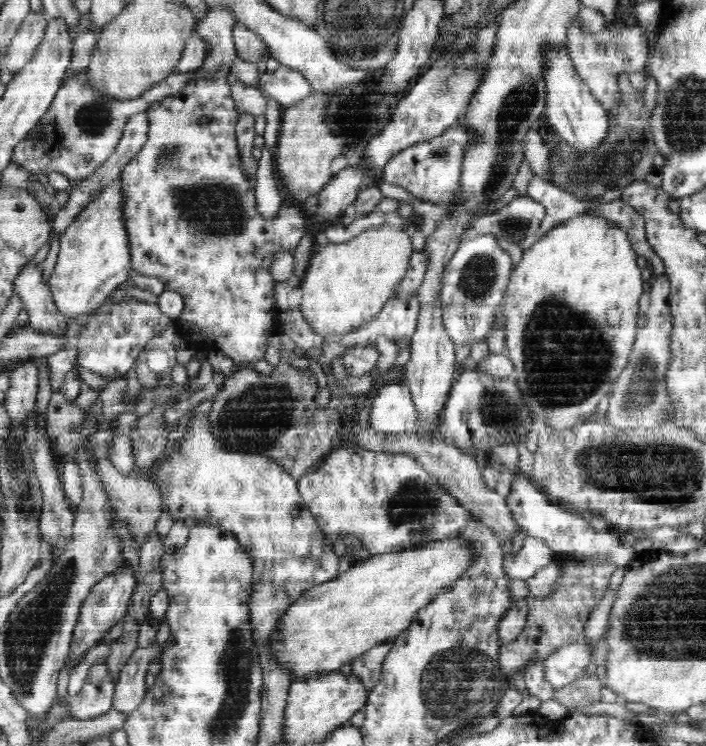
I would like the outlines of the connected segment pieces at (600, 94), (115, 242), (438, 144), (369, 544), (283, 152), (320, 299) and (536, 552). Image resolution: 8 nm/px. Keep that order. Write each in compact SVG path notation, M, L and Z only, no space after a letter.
M578 15L571 22L567 30L566 46L571 61L582 77L582 80L590 87L592 94L598 99L598 102L608 112L613 109L619 101L619 90L616 74L621 72L641 72L647 64L648 41L644 38L643 30L637 22L633 26L626 23L614 22L604 30L598 32L582 31L578 23Z
M114 182L108 186L100 196L97 196L86 205L80 216L72 225L64 230L60 236L60 253L52 276L48 281L49 292L52 293L52 302L56 305L60 316L68 320L83 317L100 309L107 298L123 283L126 282L133 268L131 267L131 250L128 244L128 232L125 230L122 207L125 199L122 198L121 182Z
M462 120L448 126L448 130L436 138L428 138L414 146L401 150L395 154L388 164L383 166L382 180L384 183L398 186L410 192L415 198L423 202L432 202L442 206L450 206L460 186L461 162L464 151L475 141L475 134L468 132Z
M359 445L336 447L311 474L297 482L299 493L329 542L338 536L353 536L373 556L414 549L425 541L457 539L470 516L421 464L406 453L374 452Z
M314 91L303 98L296 106L288 108L284 114L284 130L279 130L278 152L275 152L274 162L278 166L278 174L288 194L294 200L306 200L313 195L318 196L322 188L333 177L332 160L342 154L344 140L334 135L326 121L324 112L332 91Z
M394 219L388 224L368 228L364 233L343 243L327 243L324 248L315 248L310 260L310 270L304 278L304 284L299 286L302 290L302 314L306 316L311 330L322 338L337 339L371 322L382 310L382 306L392 298L394 290L402 282L408 271L412 254L412 234L402 228Z
M526 537L523 547L511 555L505 554L504 571L510 579L527 580L538 570L554 561L555 552L540 538Z

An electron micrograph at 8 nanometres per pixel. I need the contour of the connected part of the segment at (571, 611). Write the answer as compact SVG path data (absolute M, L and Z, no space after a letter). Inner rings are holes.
M573 557L572 559L574 563L567 567L562 563L558 564L562 578L556 582L556 590L548 598L541 598L532 593L524 598L527 603L524 630L520 632L516 642L510 642L508 646L502 646L498 650L498 662L502 666L502 674L514 674L526 670L528 666L546 660L561 646L582 642L584 624L604 598L604 592L616 566L610 562L596 563L591 562L591 559L580 560Z

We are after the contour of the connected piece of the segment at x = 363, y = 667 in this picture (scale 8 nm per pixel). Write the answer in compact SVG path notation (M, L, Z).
M388 639L356 657L355 661L351 663L353 675L360 678L367 690L371 690L380 682L382 666L384 666L385 658L392 650L392 646L393 640Z

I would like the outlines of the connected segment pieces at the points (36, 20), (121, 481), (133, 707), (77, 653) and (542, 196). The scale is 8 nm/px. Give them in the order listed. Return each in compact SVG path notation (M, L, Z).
M30 11L26 15L4 55L3 66L6 70L15 74L31 59L42 42L46 27L44 12Z
M99 457L95 464L97 464L95 467L96 471L98 471L98 477L100 477L100 481L105 486L106 494L112 506L116 509L118 519L130 529L139 552L139 548L148 533L153 531L156 528L156 522L159 522L162 513L162 495L159 490L156 490L154 482L143 479L136 480L130 476L124 476L116 470L116 467L109 460Z
M156 642L148 648L138 647L132 653L115 684L114 711L130 717L140 707L146 696L145 676L150 662L158 661L162 652L163 647Z
M128 565L107 574L97 582L85 598L84 604L80 608L80 616L76 622L76 628L72 632L72 644L68 655L70 658L80 658L88 648L98 644L96 640L101 640L118 622L122 621L131 603L134 588L137 586L136 570Z
M534 175L531 180L531 185L528 186L528 197L540 202L546 208L546 216L539 232L526 241L520 242L519 246L523 252L526 252L542 236L546 236L548 232L552 231L552 228L564 224L566 220L592 213L598 206L620 200L622 196L622 189L617 188L608 190L594 202L585 202L576 199L574 195L564 192L562 188L552 185L538 175Z

